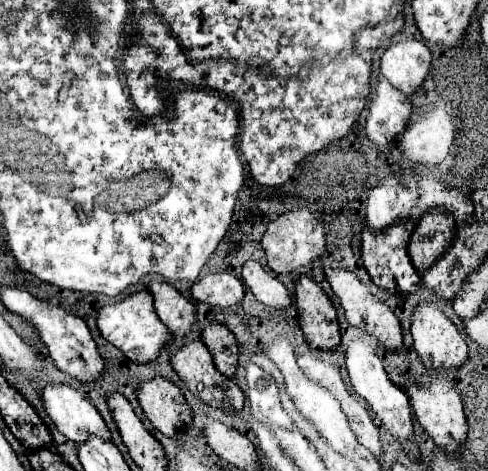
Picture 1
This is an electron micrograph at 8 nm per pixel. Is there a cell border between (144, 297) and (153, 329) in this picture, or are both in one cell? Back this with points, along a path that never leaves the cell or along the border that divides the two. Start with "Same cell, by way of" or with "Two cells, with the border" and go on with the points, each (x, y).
Same cell, by way of (145, 313)

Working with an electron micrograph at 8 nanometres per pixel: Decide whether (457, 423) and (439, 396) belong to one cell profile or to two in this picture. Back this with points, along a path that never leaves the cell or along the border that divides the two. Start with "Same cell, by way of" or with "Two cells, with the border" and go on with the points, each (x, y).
Same cell, by way of (457, 422)

